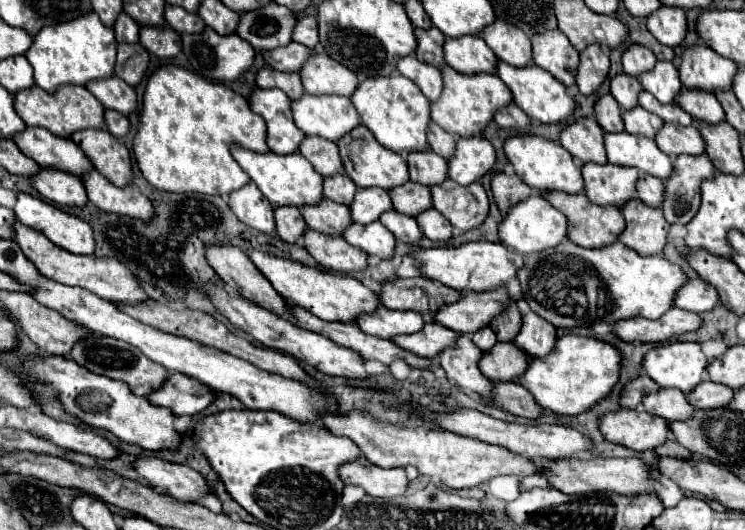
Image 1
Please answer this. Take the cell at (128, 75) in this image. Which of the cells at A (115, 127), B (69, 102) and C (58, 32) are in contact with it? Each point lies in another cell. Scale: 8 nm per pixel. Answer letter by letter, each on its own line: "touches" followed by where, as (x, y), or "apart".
A: apart
B: apart
C: touches (115, 58)

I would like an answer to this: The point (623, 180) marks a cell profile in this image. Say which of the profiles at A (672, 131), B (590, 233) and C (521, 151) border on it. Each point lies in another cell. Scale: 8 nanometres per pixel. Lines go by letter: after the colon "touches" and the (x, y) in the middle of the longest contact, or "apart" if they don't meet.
A: apart
B: touches (598, 204)
C: touches (581, 177)

